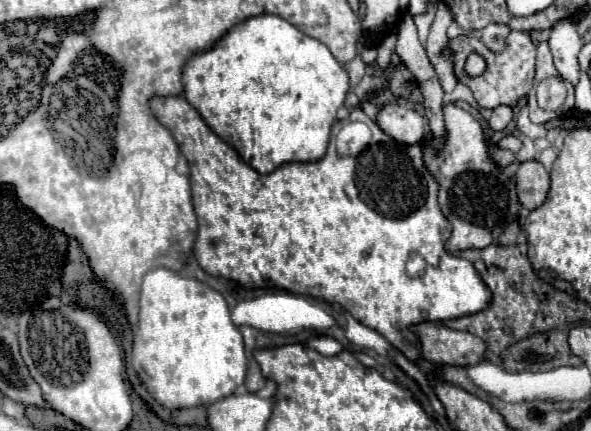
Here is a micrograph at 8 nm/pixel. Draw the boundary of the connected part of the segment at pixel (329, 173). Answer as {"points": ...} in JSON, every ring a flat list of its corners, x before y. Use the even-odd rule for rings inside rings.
{"points":[[155,96,151,98,151,110,157,120,171,130,191,166,191,196,199,222,193,254,207,274,223,276,249,290,283,288,293,294,307,294,315,300,337,302,349,310,357,322,385,336,411,362,421,360,421,342,411,326,471,316,485,310,493,300,491,290,481,280,475,266,445,250,451,224,439,208,439,184,423,162,421,146,403,146,395,142,363,112,353,112,347,118,347,122,369,122,369,128,373,130,371,144,359,154,359,162,351,156,337,156,335,142,331,140,325,158,319,162,285,164,271,174,259,174,243,162,229,144,211,132,199,112,195,112,183,96],[411,252,427,256,429,266,433,268,427,270,427,276,417,280,407,278,405,262]]}

